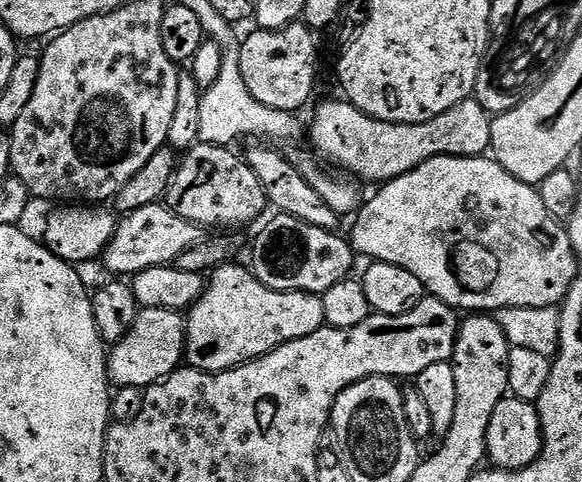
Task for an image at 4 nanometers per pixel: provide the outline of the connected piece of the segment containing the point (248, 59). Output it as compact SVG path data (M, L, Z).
M301 20L278 30L257 28L254 31L254 34L249 34L246 38L244 35L241 42L239 68L243 72L243 84L247 84L247 92L251 92L251 96L255 96L255 100L259 100L268 108L300 111L300 106L308 104L309 97L313 94L313 81L317 78L317 46L313 43L314 31L310 30Z

